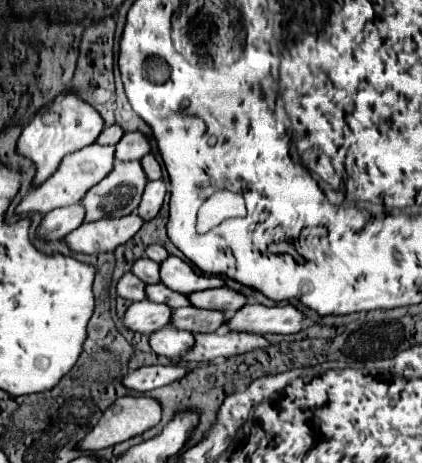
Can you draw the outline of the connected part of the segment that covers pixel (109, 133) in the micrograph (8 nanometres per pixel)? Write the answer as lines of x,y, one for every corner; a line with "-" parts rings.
113,124
113,126
103,128
101,136
95,142
101,144
101,146
109,146
109,144
117,144
121,140
121,136
123,136
123,128
117,126
117,124

